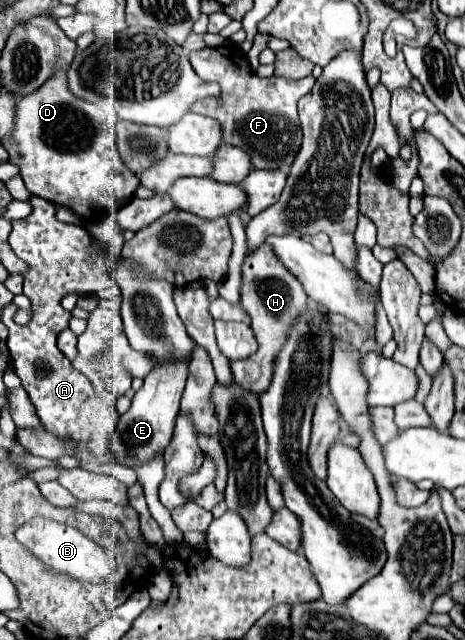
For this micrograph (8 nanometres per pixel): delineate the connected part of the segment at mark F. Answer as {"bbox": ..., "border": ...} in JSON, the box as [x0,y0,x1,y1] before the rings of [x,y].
{"bbox":[188,44,314,168],"border":[[[226,44],[218,48],[204,46],[188,54],[192,68],[204,80],[218,82],[222,88],[222,98],[206,98],[192,106],[192,112],[210,116],[222,124],[224,142],[242,148],[254,168],[284,168],[292,166],[300,144],[302,128],[298,120],[298,100],[306,96],[314,86],[314,76],[300,80],[270,76],[260,78],[252,72],[244,50],[238,44]]]}

